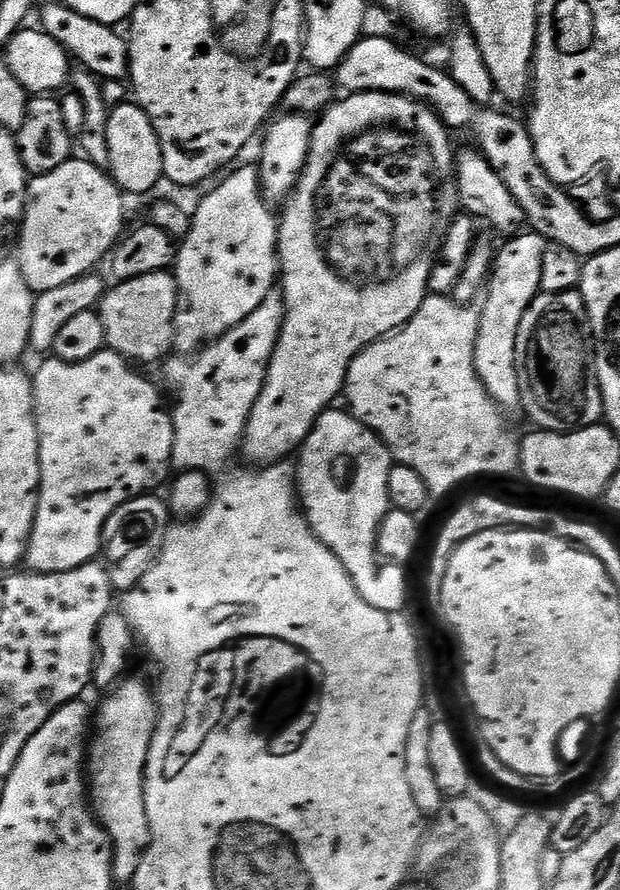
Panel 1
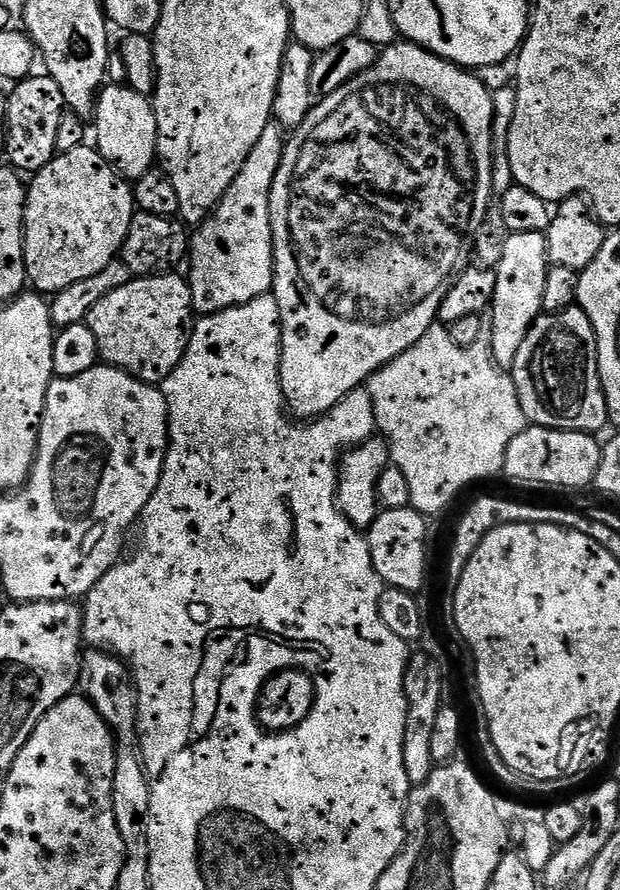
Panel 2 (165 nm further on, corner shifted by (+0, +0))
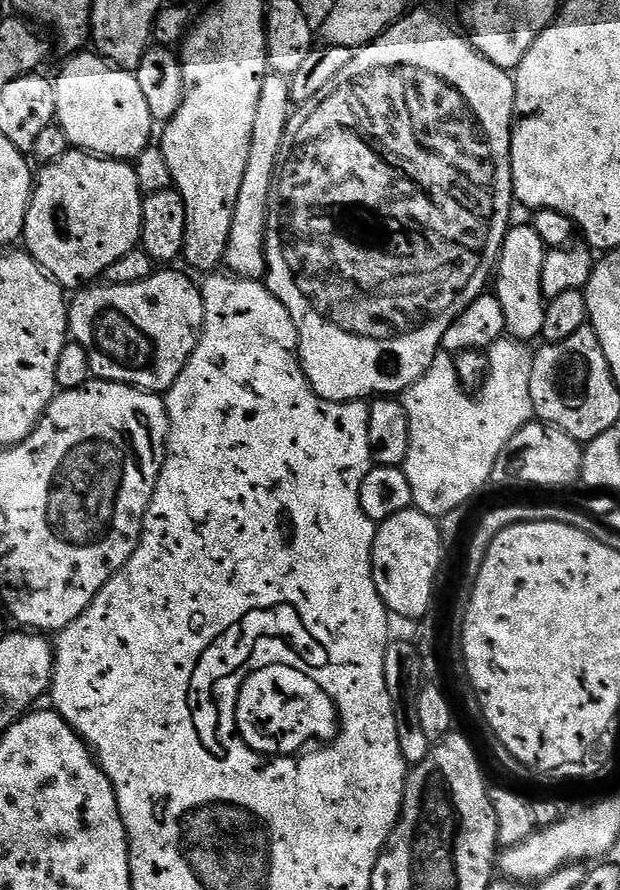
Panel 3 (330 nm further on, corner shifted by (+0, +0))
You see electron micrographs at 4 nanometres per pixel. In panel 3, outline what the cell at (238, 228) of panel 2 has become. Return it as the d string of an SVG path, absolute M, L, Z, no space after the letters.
M275 74L265 76L262 94L258 98L258 110L254 113L254 134L250 134L250 158L246 162L242 190L238 190L234 222L230 226L230 242L224 255L227 271L246 280L260 280L268 271L268 260L264 257L264 237L268 234L268 203L276 177L278 154L282 150L282 138L288 136L288 119L293 111L291 79Z

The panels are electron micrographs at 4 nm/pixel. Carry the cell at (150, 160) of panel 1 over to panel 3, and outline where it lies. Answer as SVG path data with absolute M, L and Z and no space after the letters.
M84 50L79 54L69 55L68 65L61 70L60 77L55 77L56 119L60 129L66 134L73 149L91 152L93 156L107 156L109 160L135 161L154 140L154 121L150 106L146 106L146 98L142 95L142 86L138 86L131 71L117 68L103 56L89 52Z

